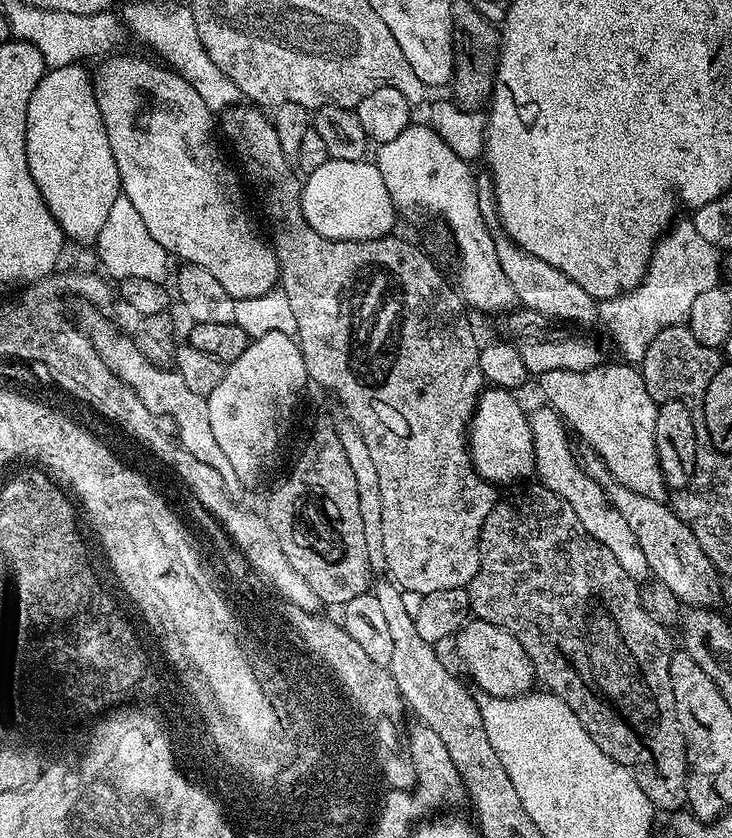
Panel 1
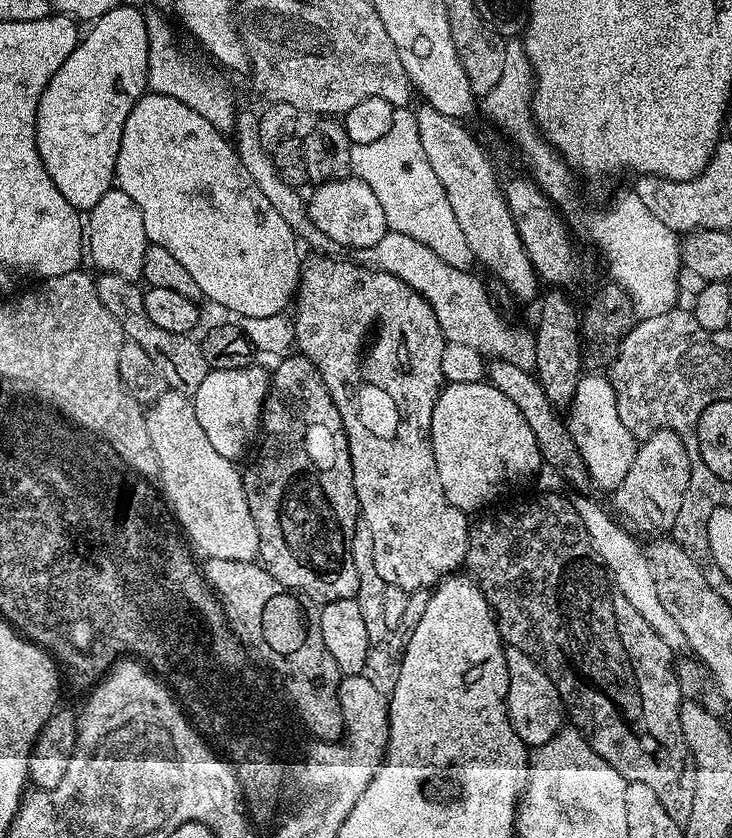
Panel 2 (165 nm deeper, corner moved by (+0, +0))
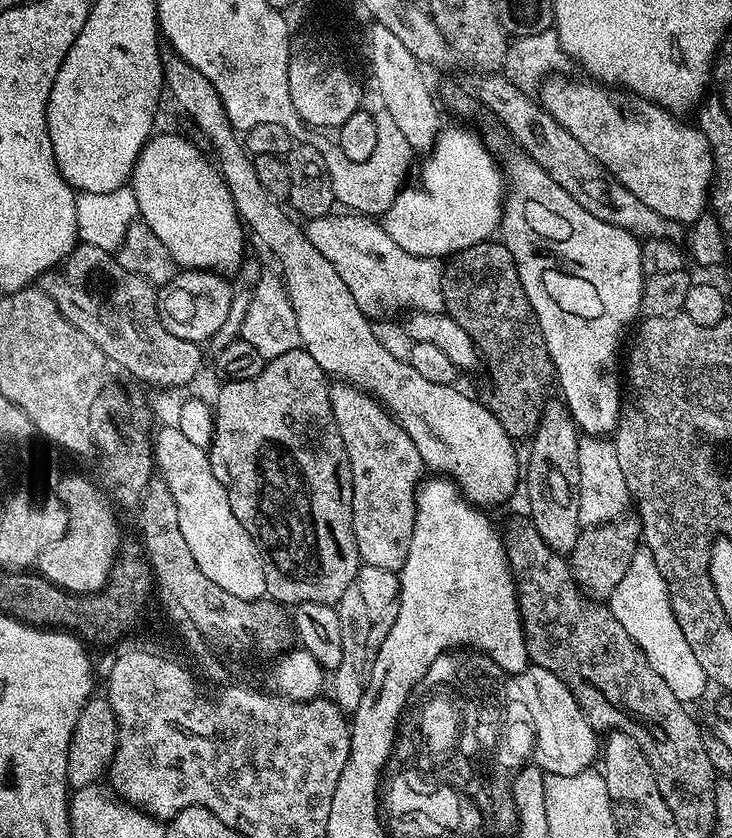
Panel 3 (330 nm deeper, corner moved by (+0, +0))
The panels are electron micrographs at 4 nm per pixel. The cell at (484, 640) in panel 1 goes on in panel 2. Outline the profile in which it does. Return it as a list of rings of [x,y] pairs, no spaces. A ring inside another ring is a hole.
[[[508,648],[504,653],[509,670],[508,717],[522,742],[529,749],[539,750],[543,744],[550,742],[565,727],[566,713],[564,703],[550,678],[522,650]]]

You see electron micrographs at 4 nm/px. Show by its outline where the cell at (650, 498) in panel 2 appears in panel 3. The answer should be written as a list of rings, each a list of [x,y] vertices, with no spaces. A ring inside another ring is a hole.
[[[621,518],[611,524],[598,524],[594,528],[584,528],[571,550],[570,563],[572,576],[580,591],[590,600],[597,602],[611,601],[617,595],[617,588],[638,551],[638,541],[642,536],[639,519]]]

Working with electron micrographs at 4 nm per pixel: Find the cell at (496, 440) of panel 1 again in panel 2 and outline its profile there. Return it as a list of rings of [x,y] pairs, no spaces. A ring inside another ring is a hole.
[[[489,382],[445,383],[440,390],[438,402],[434,402],[434,412],[430,418],[430,434],[434,462],[438,466],[438,478],[442,482],[442,490],[451,504],[469,514],[484,510],[479,508],[486,507],[491,500],[498,499],[503,492],[518,487],[523,480],[530,479],[540,466],[542,467],[534,430],[530,430],[518,406],[502,390]]]

